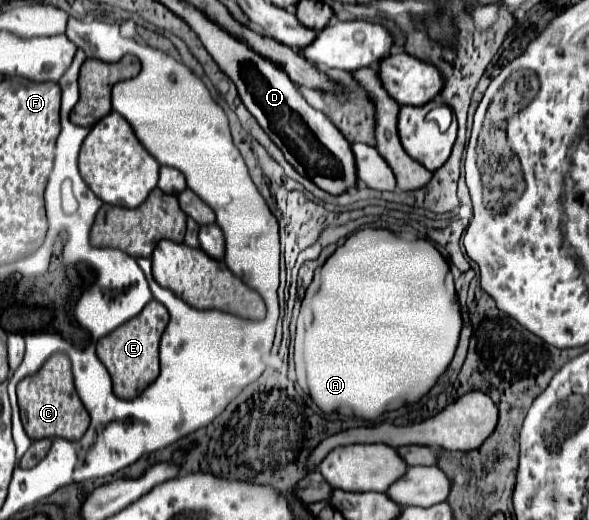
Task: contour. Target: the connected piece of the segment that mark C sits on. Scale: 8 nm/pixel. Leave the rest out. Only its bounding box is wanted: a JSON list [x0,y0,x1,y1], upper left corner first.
[16,353,90,441]

